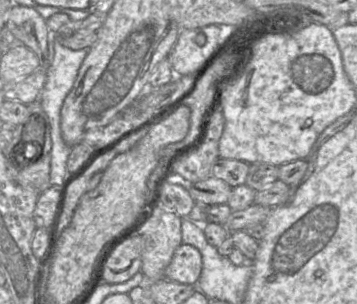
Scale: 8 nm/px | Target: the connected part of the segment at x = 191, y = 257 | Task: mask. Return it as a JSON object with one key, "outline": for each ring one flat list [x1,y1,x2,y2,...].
{"outline":[[182,243,166,267,164,278,188,285,197,284,202,271,202,255,193,245]]}

